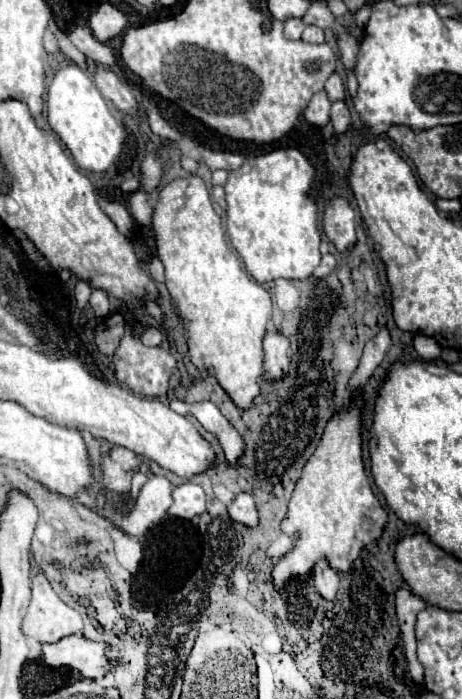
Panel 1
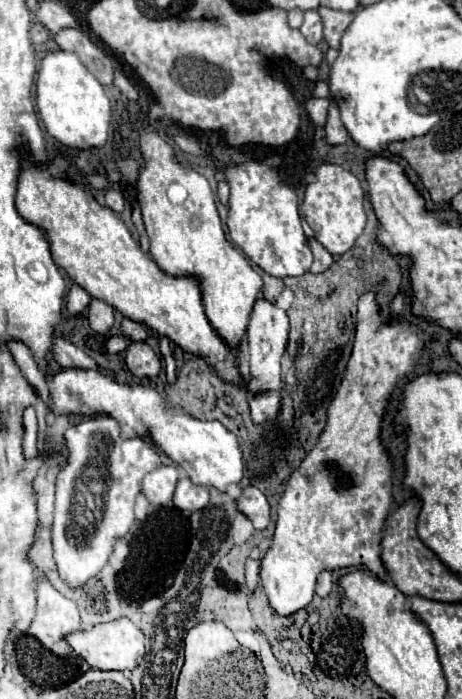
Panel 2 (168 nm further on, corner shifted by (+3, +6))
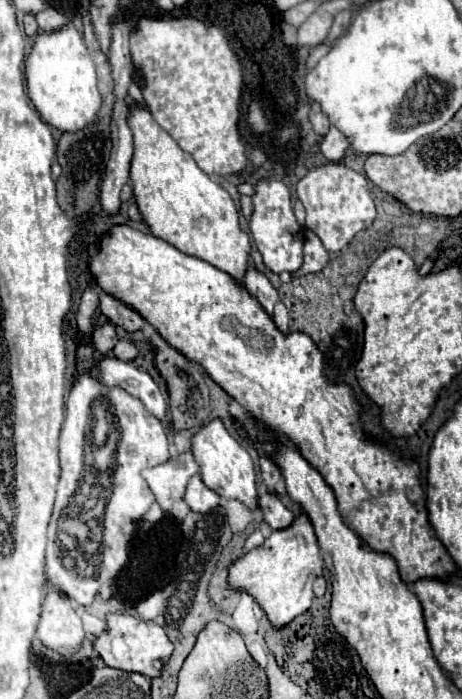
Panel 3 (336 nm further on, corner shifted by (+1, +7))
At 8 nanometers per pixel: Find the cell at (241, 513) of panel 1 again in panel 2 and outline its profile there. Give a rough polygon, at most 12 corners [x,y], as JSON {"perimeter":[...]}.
{"perimeter":[[246,486],[236,500],[238,510],[264,530],[270,522],[266,496]]}

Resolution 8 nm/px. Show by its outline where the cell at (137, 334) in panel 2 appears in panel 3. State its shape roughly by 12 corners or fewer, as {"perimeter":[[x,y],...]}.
{"perimeter":[[102,291],[102,313],[134,333],[144,319],[138,311]]}

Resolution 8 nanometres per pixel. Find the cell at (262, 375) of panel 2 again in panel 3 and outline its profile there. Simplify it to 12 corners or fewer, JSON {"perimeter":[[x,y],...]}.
{"perimeter":[[250,265],[244,285],[272,315],[278,291],[268,277]]}

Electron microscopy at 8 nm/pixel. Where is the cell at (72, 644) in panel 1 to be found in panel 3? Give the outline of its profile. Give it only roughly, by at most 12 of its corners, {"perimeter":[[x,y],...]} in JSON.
{"perimeter":[[108,615],[94,647],[108,667],[160,675],[174,645],[162,625]]}

